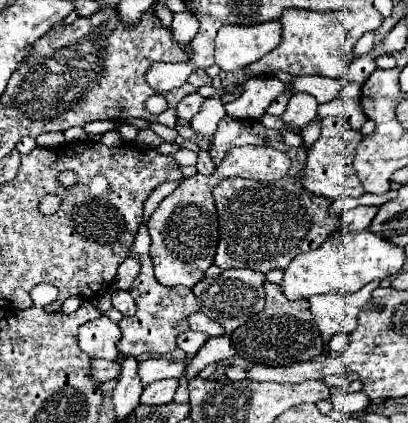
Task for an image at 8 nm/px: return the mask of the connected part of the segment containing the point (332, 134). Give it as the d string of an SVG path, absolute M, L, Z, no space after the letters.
M327 117L321 121L321 137L309 147L309 157L307 157L307 167L303 175L303 187L315 195L331 197L337 199L341 195L351 195L351 197L361 197L365 193L361 181L357 179L355 167L353 167L353 157L357 143L363 139L359 131L355 131L347 119L343 117Z

